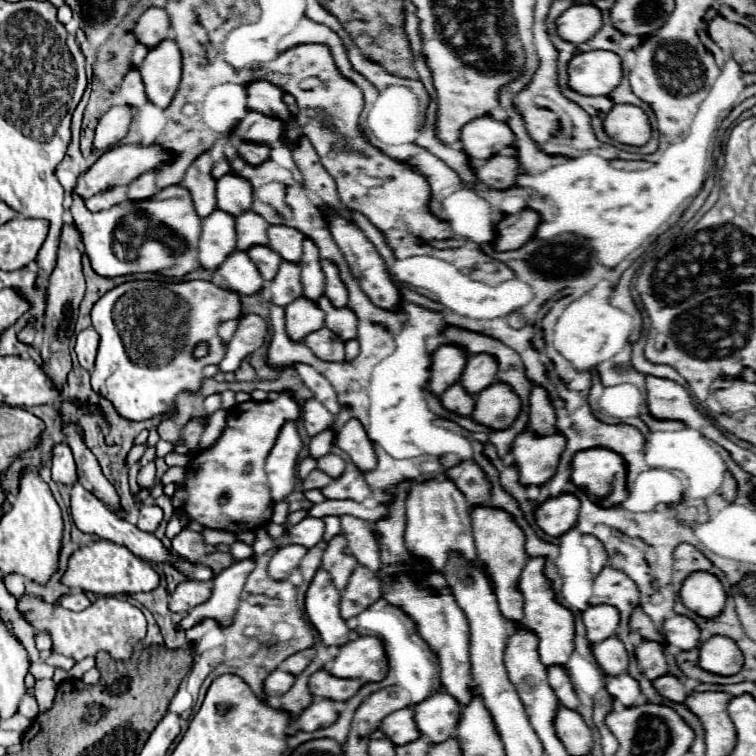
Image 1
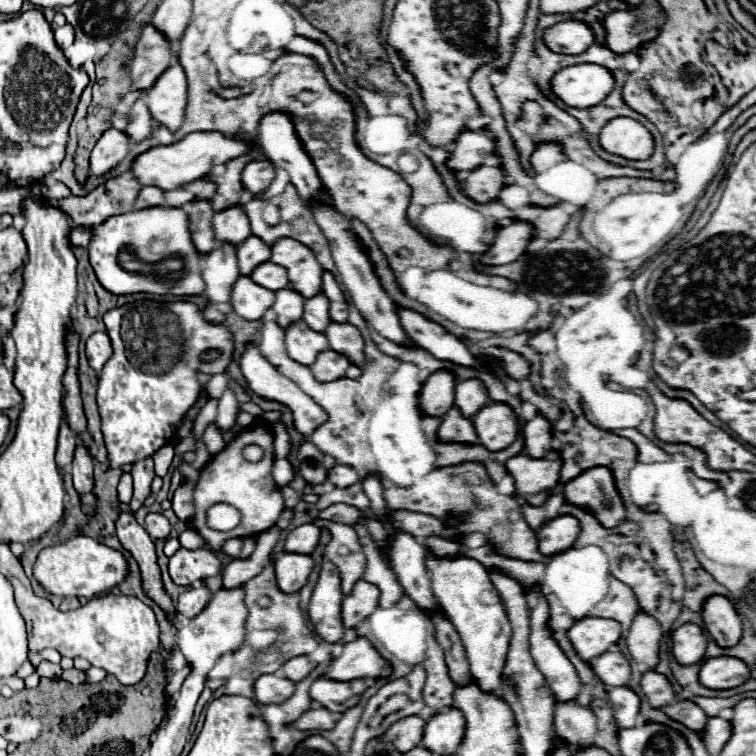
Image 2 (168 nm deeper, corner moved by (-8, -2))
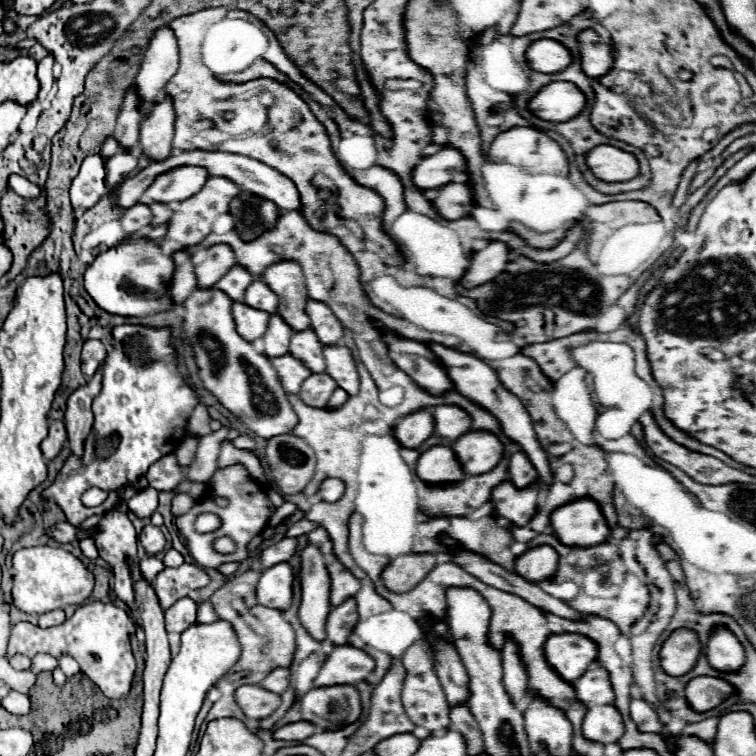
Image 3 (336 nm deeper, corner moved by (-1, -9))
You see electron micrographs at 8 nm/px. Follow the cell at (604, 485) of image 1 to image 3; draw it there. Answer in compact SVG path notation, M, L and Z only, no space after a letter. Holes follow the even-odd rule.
M576 500L576 504L566 504L564 508L558 508L556 512L552 512L550 526L552 526L556 538L564 546L590 548L590 546L602 544L610 538L610 528L608 528L608 524L606 524L606 520L594 500Z

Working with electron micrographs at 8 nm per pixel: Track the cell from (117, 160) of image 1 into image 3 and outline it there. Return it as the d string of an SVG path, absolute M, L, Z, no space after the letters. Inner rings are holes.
M180 166L180 168L174 168L172 172L166 172L164 176L158 176L152 188L148 188L146 198L162 204L168 204L174 200L182 202L194 196L204 186L206 178L208 178L208 172L204 172L204 168Z

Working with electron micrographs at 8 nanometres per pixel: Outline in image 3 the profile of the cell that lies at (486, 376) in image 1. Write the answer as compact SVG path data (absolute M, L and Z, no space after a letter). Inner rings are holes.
M434 406L426 412L430 412L434 418L434 434L444 440L454 442L468 432L468 416L464 416L464 410L458 406Z

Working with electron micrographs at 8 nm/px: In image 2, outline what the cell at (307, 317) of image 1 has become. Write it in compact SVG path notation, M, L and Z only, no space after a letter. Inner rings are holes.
M303 319L293 321L287 327L285 345L287 345L289 357L303 363L303 365L311 365L315 361L315 357L323 349L329 347L325 333L319 333L319 331L311 329Z

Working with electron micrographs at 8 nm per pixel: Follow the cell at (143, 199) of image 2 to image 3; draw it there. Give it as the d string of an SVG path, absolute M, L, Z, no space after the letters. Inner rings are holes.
M136 204L122 214L120 222L128 234L136 234L140 228L144 228L152 222L152 212L148 212L146 204Z

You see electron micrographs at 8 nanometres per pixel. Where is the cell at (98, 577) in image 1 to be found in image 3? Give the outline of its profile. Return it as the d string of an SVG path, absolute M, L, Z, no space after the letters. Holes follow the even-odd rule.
M34 546L12 556L12 600L26 614L44 614L66 604L82 604L94 588L92 572L62 546Z

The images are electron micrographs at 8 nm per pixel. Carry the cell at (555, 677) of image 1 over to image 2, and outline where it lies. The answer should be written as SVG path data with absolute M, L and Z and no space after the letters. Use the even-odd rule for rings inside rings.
M579 701L555 703L555 733L563 737L571 747L591 745L597 733L597 717Z

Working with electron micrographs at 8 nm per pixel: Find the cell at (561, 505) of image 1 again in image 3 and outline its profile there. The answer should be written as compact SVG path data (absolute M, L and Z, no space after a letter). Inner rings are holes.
M538 546L516 558L514 572L528 582L544 582L556 574L558 554L550 546Z

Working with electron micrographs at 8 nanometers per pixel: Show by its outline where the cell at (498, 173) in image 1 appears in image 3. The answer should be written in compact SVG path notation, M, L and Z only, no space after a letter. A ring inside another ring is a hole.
M446 184L438 190L438 198L432 202L438 216L444 220L458 220L472 210L472 188L468 184Z

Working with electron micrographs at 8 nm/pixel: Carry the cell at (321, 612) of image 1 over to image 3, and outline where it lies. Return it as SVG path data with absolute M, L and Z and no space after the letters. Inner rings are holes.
M308 544L300 554L300 586L302 600L298 618L312 638L324 640L324 624L330 612L330 584L324 556L314 544Z

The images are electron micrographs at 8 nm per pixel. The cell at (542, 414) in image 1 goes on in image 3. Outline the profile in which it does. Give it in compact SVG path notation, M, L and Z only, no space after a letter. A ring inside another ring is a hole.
M520 450L512 454L508 464L508 474L510 474L510 482L520 490L536 480L536 470L532 468L532 464L528 464L528 456L524 456L524 452Z

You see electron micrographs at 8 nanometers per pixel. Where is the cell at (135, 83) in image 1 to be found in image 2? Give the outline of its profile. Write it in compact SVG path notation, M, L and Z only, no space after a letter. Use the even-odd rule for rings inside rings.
M137 101L131 107L131 115L129 115L129 125L125 129L125 133L133 139L133 141L143 141L153 127L153 117L147 109L147 105L143 101Z

